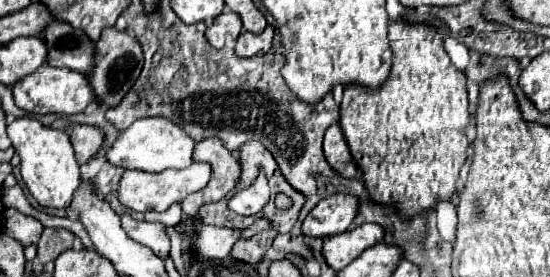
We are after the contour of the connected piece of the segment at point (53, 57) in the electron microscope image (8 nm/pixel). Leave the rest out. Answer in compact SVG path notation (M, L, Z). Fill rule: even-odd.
M53 20L51 26L41 34L47 42L47 64L57 68L69 68L87 74L93 68L93 42L83 30L71 28L67 22Z

